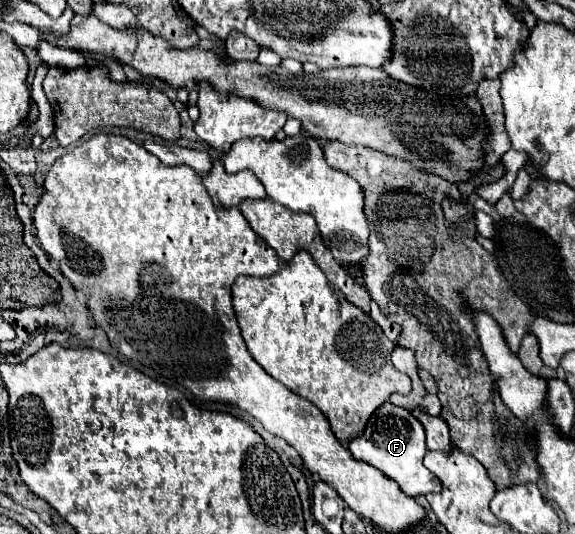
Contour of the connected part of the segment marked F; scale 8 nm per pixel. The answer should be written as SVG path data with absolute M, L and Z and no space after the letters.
M385 402L377 408L377 412L369 418L365 432L349 442L349 452L353 458L363 460L367 464L373 464L377 470L381 470L385 476L395 480L399 488L407 496L419 496L429 492L441 492L441 482L437 476L433 476L423 466L423 456L427 454L425 446L425 432L419 420L405 408L393 406L391 402Z

